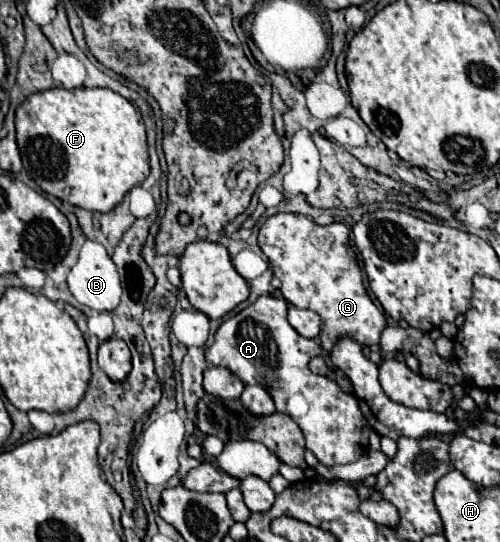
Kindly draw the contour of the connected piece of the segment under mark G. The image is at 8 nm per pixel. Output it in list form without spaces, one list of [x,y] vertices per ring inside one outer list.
[[[275,214],[267,218],[267,222],[259,230],[259,246],[263,254],[269,258],[273,274],[281,280],[281,294],[285,300],[297,308],[307,308],[319,314],[321,318],[321,344],[325,350],[331,350],[337,336],[345,334],[355,338],[359,344],[373,346],[379,344],[379,334],[385,328],[385,318],[381,310],[369,298],[363,286],[363,274],[355,256],[355,250],[349,242],[349,228],[345,224],[333,222],[327,226],[319,226],[313,220],[301,214]]]

